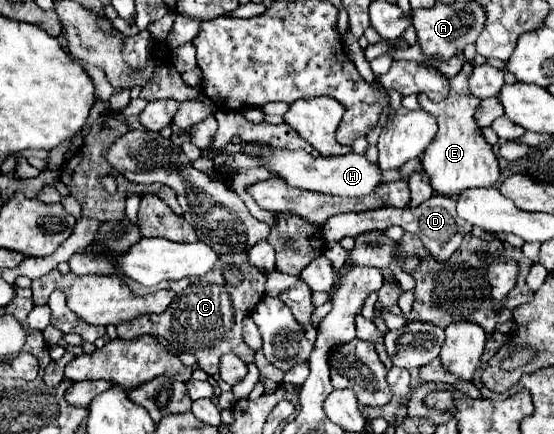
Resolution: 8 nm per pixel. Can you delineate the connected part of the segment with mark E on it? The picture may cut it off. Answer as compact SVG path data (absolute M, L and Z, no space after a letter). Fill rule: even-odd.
M463 63L461 71L449 79L451 89L443 101L433 103L423 93L417 97L421 109L431 113L439 125L435 143L425 151L421 159L425 173L431 179L431 187L439 195L459 195L469 187L491 187L499 179L499 165L493 147L481 137L481 127L473 119L473 113L481 101L473 97L467 87L471 69L473 69L471 63Z

